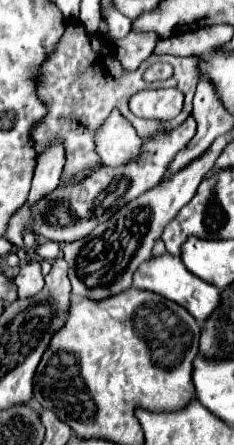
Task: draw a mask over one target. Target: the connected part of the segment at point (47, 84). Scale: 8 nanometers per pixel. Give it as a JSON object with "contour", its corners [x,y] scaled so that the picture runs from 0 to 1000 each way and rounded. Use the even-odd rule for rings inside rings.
{"contour":[[[308,54],[282,67],[282,76],[265,81],[265,94],[248,99],[248,108],[214,126],[214,135],[179,148],[179,162],[171,162],[162,216],[205,234],[214,247],[205,247],[197,265],[145,288],[137,306],[145,306],[145,319],[154,319],[154,337],[171,342],[214,310],[239,310],[239,306],[274,310],[282,373],[274,373],[265,409],[291,409],[333,387],[385,382],[385,378],[436,369],[419,346],[402,342],[402,283],[427,283],[444,274],[444,265],[462,265],[462,256],[487,243],[504,243],[513,256],[538,270],[556,270],[556,279],[581,288],[598,310],[632,310],[641,301],[675,297],[684,288],[769,283],[812,261],[821,216],[838,207],[838,189],[846,189],[846,157],[838,157],[838,139],[829,139],[821,126],[752,130],[752,126],[667,126],[667,121],[650,121],[581,162],[530,166],[521,148],[487,130],[487,117],[470,112],[470,103],[453,103],[427,85],[385,81],[359,67],[359,58]],[[658,139],[726,139],[735,153],[744,153],[744,166],[718,180],[692,180],[692,184],[624,184],[607,171],[615,171],[624,153]],[[624,198],[761,198],[769,207],[786,207],[778,252],[735,270],[607,270],[607,265],[573,261],[547,247],[547,220],[573,207],[624,202]]]}

